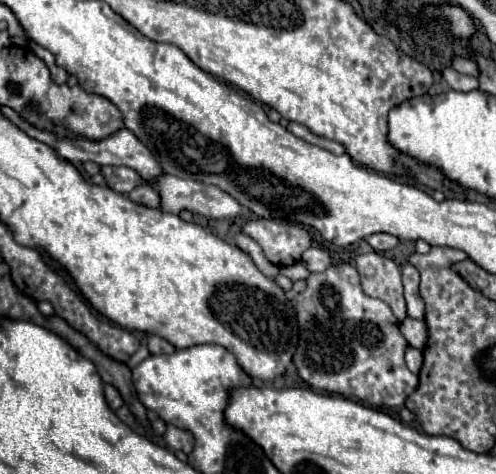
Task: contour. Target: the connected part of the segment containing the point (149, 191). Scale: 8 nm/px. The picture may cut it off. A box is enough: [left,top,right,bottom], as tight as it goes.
[128,187,160,209]

